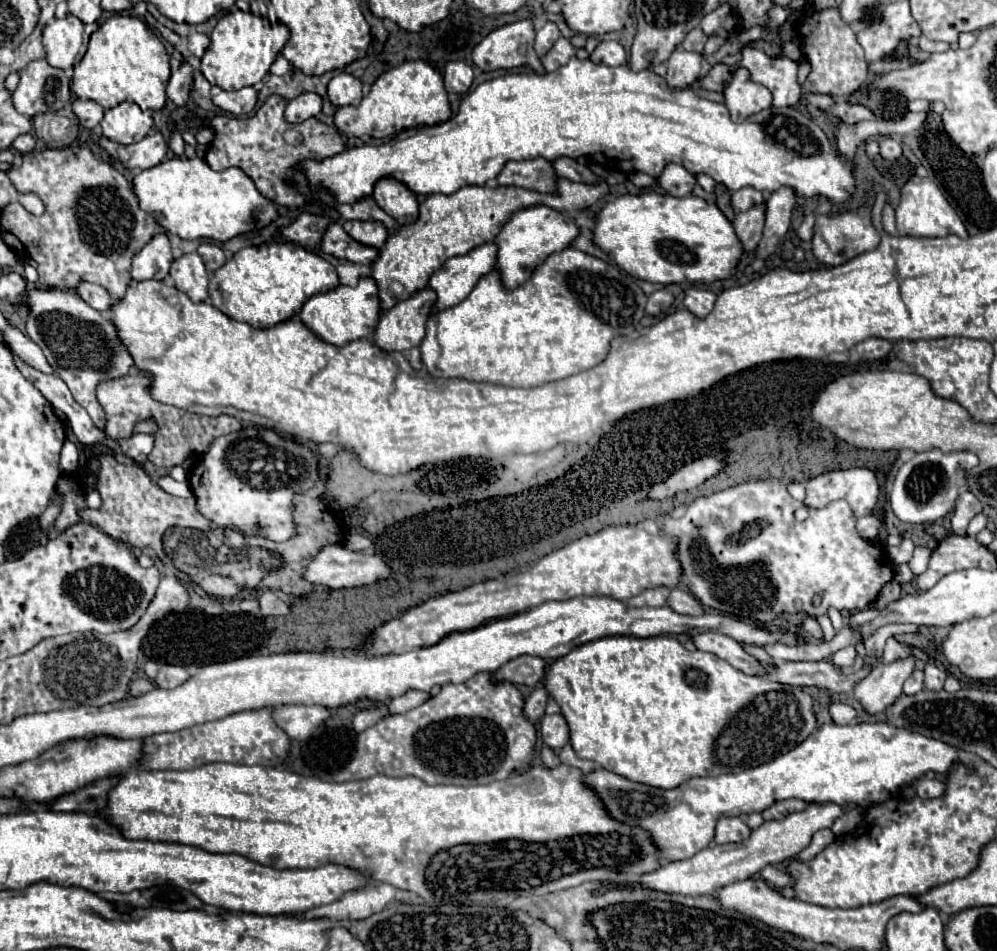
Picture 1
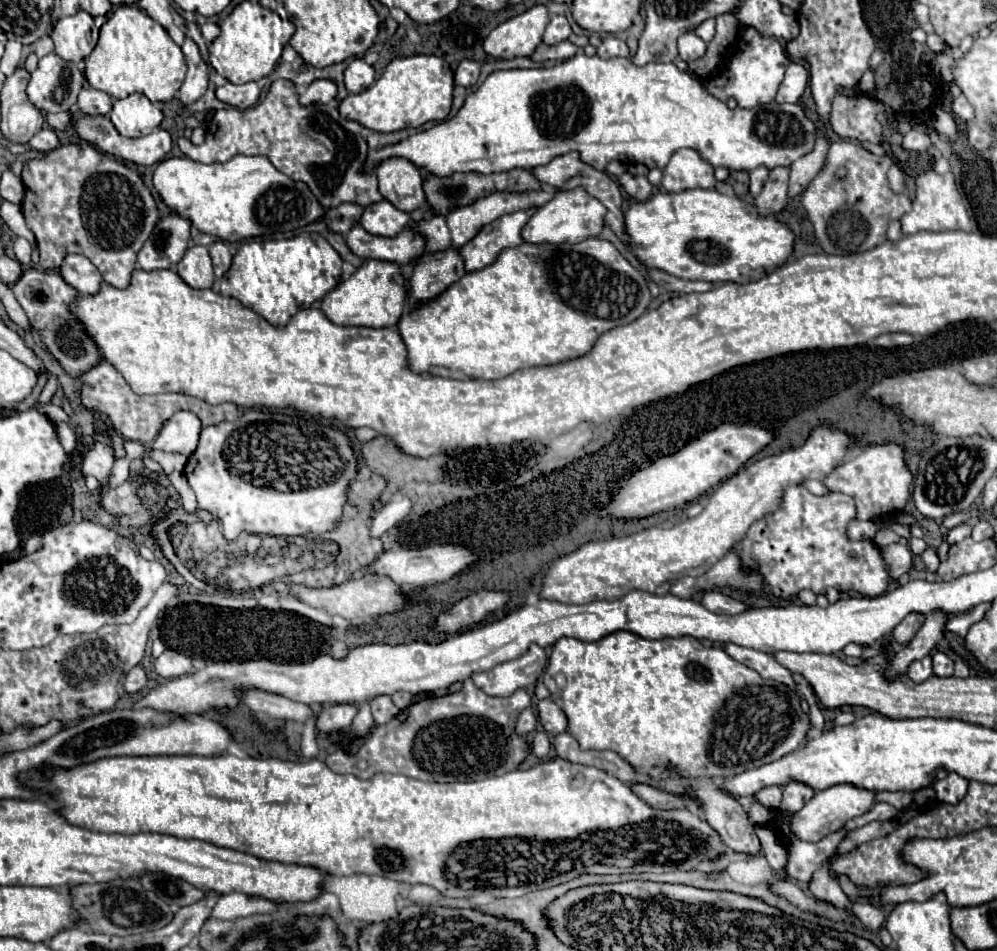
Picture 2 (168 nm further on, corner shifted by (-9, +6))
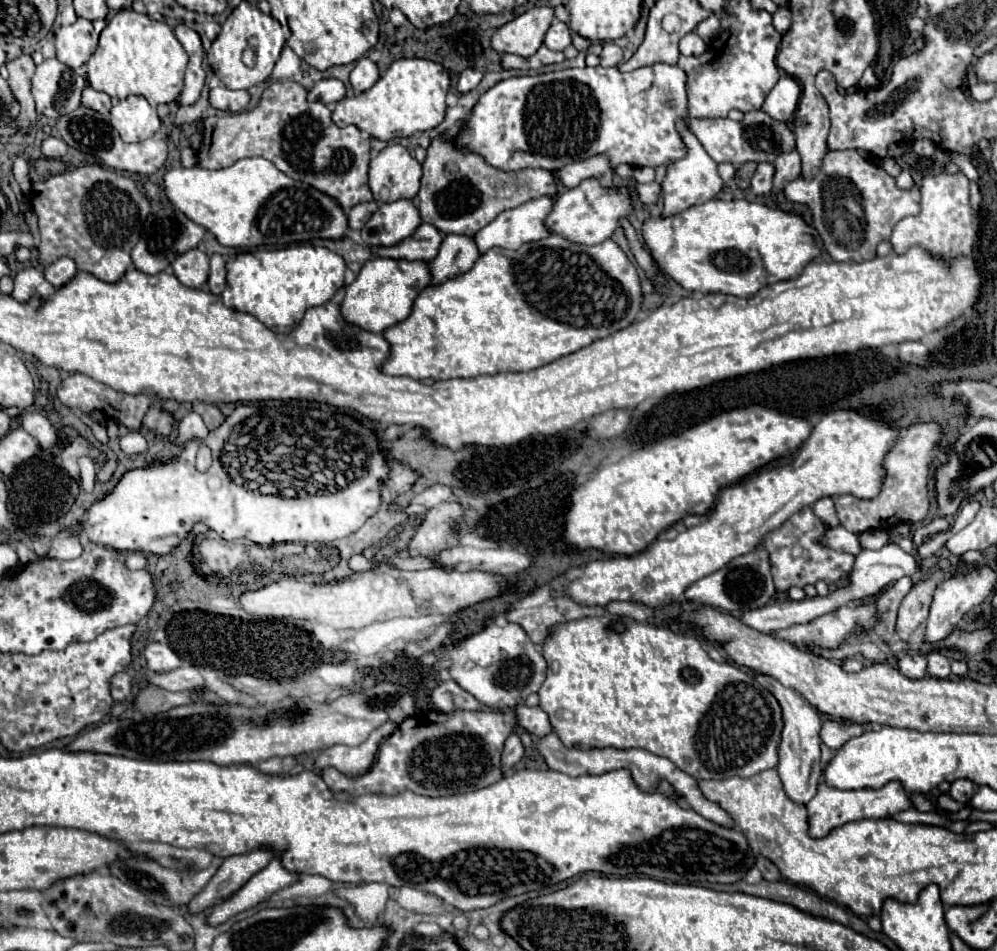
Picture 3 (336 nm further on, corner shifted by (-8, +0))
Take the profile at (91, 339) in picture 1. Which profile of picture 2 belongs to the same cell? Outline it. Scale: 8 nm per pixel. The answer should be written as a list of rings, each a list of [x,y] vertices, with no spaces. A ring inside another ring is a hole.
[[[28,268],[16,280],[12,290],[16,294],[16,300],[24,308],[32,328],[42,334],[44,344],[48,346],[52,356],[60,362],[60,366],[70,376],[78,376],[78,372],[86,372],[86,368],[92,368],[100,360],[98,348],[94,348],[94,344],[90,344],[90,338],[86,336],[82,324],[78,324],[68,310],[70,300],[74,300],[74,296],[78,296],[78,292],[74,288],[70,288],[70,284],[66,284],[56,272],[40,272],[36,268]]]

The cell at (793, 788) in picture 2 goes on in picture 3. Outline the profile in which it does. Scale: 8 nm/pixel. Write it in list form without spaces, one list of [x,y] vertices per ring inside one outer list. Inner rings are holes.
[[[755,672],[753,678],[767,688],[781,704],[783,708],[783,720],[785,720],[785,728],[781,732],[781,746],[779,746],[779,766],[777,772],[781,776],[785,794],[797,802],[797,804],[807,804],[819,786],[819,778],[823,774],[823,766],[821,766],[821,752],[819,752],[819,730],[821,730],[821,718],[815,712],[815,708],[793,688],[783,686],[779,680],[767,676],[767,674],[759,674]]]

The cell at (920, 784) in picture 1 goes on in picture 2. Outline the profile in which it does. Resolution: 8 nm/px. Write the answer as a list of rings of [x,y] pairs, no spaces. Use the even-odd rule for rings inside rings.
[[[950,772],[944,780],[938,780],[934,784],[934,790],[936,790],[936,796],[940,802],[946,802],[946,804],[958,804],[966,792],[968,792],[968,780]]]

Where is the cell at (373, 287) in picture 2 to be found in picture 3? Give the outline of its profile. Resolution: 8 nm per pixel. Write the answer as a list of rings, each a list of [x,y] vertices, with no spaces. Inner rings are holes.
[[[371,258],[363,264],[359,276],[353,284],[345,288],[345,298],[339,304],[341,316],[375,334],[383,334],[393,328],[397,322],[403,322],[413,308],[417,294],[429,284],[427,262],[409,262],[409,260],[391,260],[391,258]]]

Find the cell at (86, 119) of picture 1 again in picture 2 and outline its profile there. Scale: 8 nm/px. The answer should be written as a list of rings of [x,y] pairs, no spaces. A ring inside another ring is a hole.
[[[84,88],[78,96],[78,108],[84,114],[108,114],[112,108],[112,96],[96,88]]]

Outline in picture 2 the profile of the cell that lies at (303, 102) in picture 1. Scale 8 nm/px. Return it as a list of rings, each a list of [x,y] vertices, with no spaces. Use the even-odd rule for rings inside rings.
[[[314,80],[306,88],[306,92],[300,94],[300,104],[304,104],[304,106],[314,104],[314,102],[326,104],[336,96],[336,92],[338,92],[338,88],[336,88],[336,84],[332,80]]]

